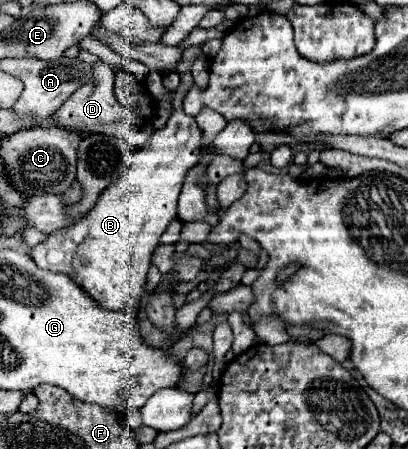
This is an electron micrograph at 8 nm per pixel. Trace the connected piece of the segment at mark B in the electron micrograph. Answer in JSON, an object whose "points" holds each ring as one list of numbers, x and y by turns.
{"points":[[174,110,168,118,168,124,162,130,154,130,146,148,140,148,132,154,132,164,128,172,116,180,112,186,104,190,98,204,86,214,84,220,62,228,60,232,50,234,44,242,30,248,30,258,36,266,68,274,76,284,80,284,96,302,100,302,108,310,124,308,132,298,142,300,146,298,146,272,150,268,152,252,156,250,160,236,164,234,166,226,178,216,178,196,182,182,190,168,194,168,200,160,200,140,202,132,196,126,196,120,182,110]]}

